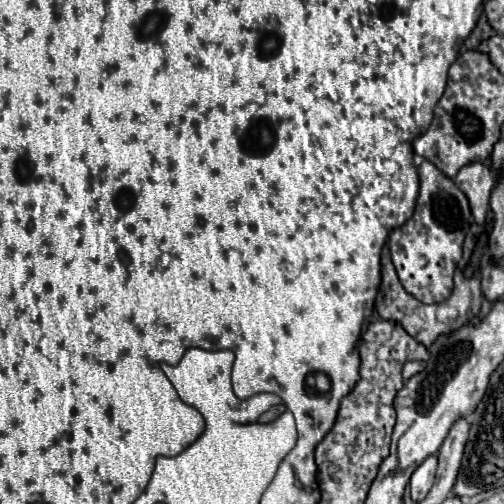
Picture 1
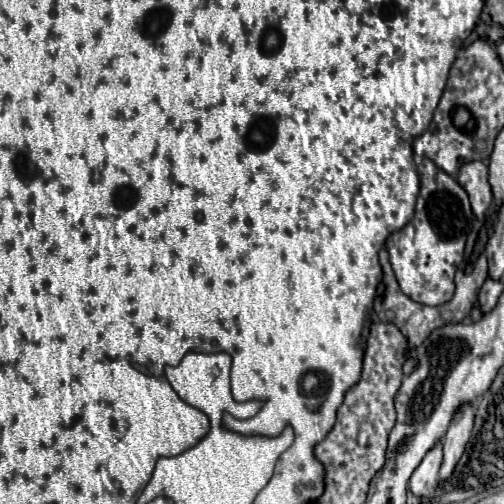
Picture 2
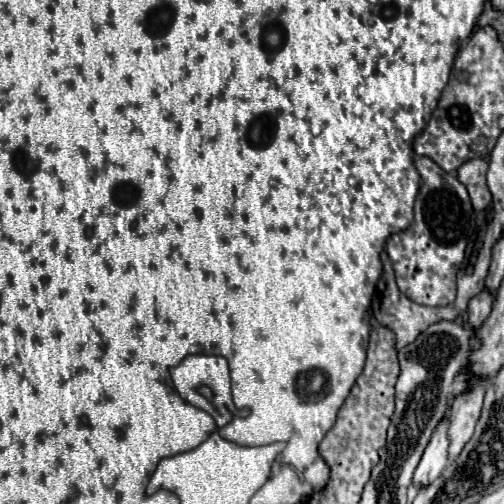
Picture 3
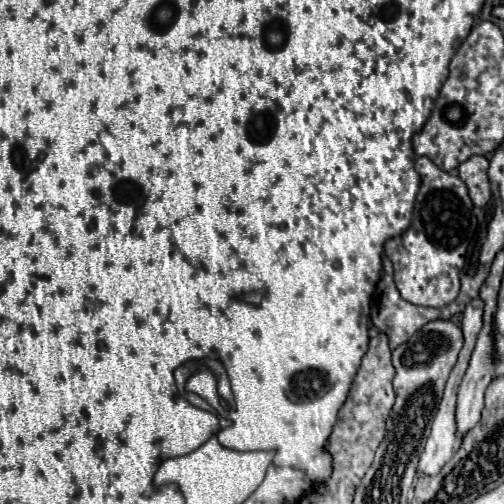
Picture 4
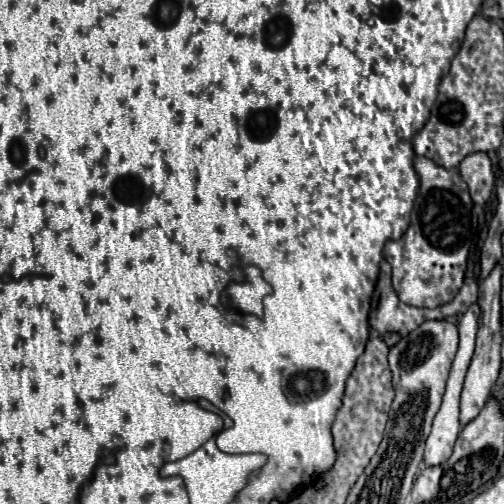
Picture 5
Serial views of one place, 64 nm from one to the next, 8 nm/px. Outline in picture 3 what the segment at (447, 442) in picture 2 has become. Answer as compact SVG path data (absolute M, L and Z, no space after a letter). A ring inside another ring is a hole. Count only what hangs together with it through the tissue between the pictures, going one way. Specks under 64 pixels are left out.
M474 380L472 388L466 394L460 394L450 408L450 414L448 414L448 440L450 440L448 460L450 462L458 458L464 444L472 438L476 420L480 416L484 390L486 390L486 382Z

